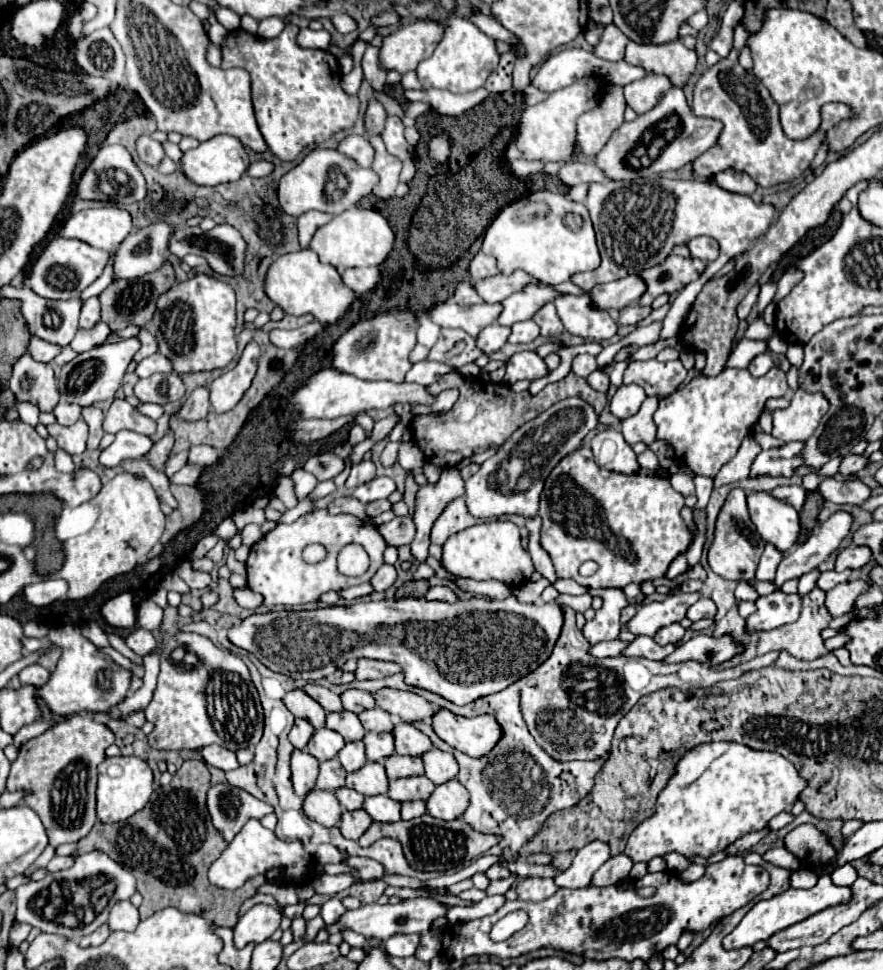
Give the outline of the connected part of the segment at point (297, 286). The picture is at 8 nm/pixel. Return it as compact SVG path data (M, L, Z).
M301 249L295 253L285 253L277 257L265 275L265 293L289 315L307 315L311 313L321 323L335 323L347 313L357 295L351 289L341 285L341 275L333 265L319 261L317 253L311 249Z

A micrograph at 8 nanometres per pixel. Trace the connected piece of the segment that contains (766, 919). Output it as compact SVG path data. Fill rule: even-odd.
M823 875L819 877L817 885L813 889L787 889L785 893L777 895L777 897L771 897L769 901L759 901L743 919L741 923L723 939L723 947L725 949L741 949L741 947L751 947L753 943L757 941L767 941L773 933L781 931L781 929L787 929L827 907L833 907L833 905L839 905L839 903L845 903L849 901L851 893L849 893L849 887L837 887L833 885L831 877L829 875Z

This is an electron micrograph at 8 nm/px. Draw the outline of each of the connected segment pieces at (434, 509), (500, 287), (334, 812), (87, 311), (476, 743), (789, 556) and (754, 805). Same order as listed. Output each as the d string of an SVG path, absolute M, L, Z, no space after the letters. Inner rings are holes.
M443 469L437 485L425 485L417 493L417 509L415 509L415 525L417 533L411 543L411 555L419 563L425 563L429 557L429 531L433 521L441 515L445 505L451 499L461 497L465 491L465 483L457 469Z
M513 271L511 275L491 275L479 281L471 281L471 287L485 299L485 303L499 303L505 297L509 297L509 293L523 289L525 285L535 285L537 279L529 277L527 273L521 271Z
M313 789L313 793L309 793L305 797L303 811L309 819L313 819L325 827L339 825L341 813L343 813L335 793L321 793L319 789Z
M91 297L83 303L81 307L81 317L79 317L79 325L83 329L89 329L89 325L95 325L99 321L99 299L97 297Z
M443 709L433 715L431 725L433 731L453 749L477 759L487 755L503 737L503 729L493 715L479 715L467 719Z
M845 511L831 515L817 529L817 533L811 535L803 545L795 545L791 551L785 553L785 557L777 567L775 579L771 583L777 589L781 589L785 581L799 579L801 575L817 569L819 563L825 561L829 553L833 553L839 547L839 543L851 529L851 523L853 523L853 517Z
M737 743L699 745L681 757L677 773L657 799L655 815L631 833L623 853L633 863L649 861L671 851L689 859L693 855L711 857L725 851L735 839L751 831L761 831L769 819L797 801L803 789L805 779L779 753L755 751Z

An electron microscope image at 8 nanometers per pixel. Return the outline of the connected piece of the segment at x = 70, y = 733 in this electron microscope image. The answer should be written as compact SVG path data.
M73 715L61 725L55 725L21 745L19 757L11 765L7 777L7 791L25 793L23 803L41 817L51 847L79 841L91 831L93 823L97 823L97 765L105 759L105 749L113 745L113 741L113 731L105 729L105 725L97 725L87 715Z

